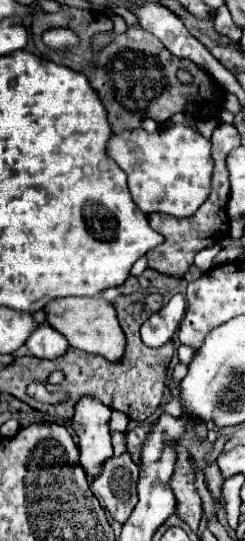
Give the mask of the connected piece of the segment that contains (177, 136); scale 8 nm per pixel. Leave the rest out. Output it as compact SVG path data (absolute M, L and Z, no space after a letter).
M187 115L187 123L161 127L155 133L147 133L145 129L127 129L127 131L111 135L107 143L107 151L109 151L107 155L125 171L133 201L145 215L159 211L159 213L167 213L173 217L189 217L203 205L203 201L207 201L211 193L211 173L213 173L211 145L205 137L201 137L191 127L193 123L195 119Z

